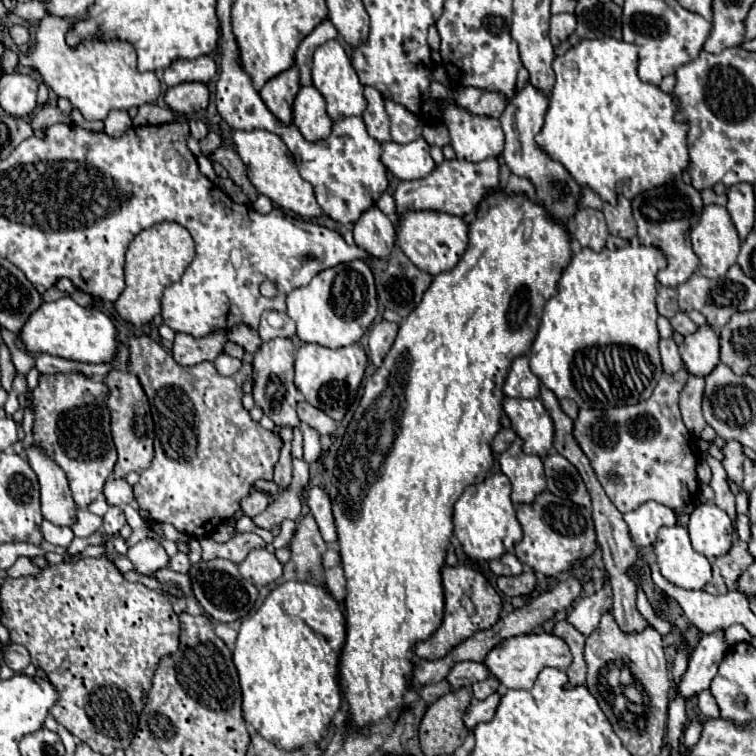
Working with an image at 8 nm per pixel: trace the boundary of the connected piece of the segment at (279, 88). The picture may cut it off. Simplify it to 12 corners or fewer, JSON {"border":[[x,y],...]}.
{"border":[[298,66],[270,78],[260,96],[284,124],[300,90]]}

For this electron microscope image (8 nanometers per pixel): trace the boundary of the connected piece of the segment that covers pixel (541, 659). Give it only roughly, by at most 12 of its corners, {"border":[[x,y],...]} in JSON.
{"border":[[548,632],[502,640],[484,666],[530,690],[542,668],[566,670],[570,648]]}

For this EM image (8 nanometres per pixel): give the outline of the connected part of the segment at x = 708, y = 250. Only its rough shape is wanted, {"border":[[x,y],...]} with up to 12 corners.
{"border":[[706,206],[690,232],[698,272],[720,278],[740,238],[724,206]]}

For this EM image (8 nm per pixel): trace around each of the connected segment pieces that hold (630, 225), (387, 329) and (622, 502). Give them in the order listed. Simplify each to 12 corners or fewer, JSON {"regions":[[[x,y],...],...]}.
{"regions":[[[630,200],[616,206],[604,204],[604,216],[612,236],[632,240],[636,226]],[[380,320],[370,328],[370,360],[380,368],[394,344],[398,324]],[[662,374],[634,406],[580,410],[574,436],[620,512],[696,498],[698,456]]]}

